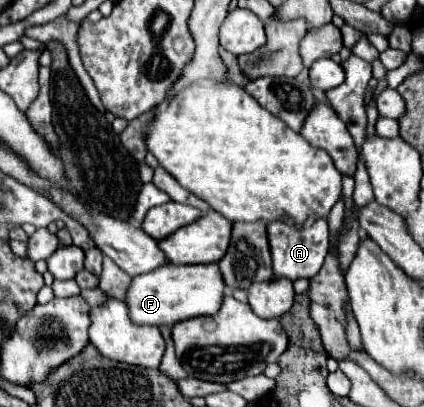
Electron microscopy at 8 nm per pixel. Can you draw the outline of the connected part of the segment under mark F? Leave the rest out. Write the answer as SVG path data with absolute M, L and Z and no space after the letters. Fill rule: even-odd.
M217 263L207 265L161 265L145 275L137 275L131 281L131 287L127 291L127 307L129 315L137 325L175 325L185 319L201 317L201 315L215 315L223 303L225 297L225 285L223 277L219 273Z

